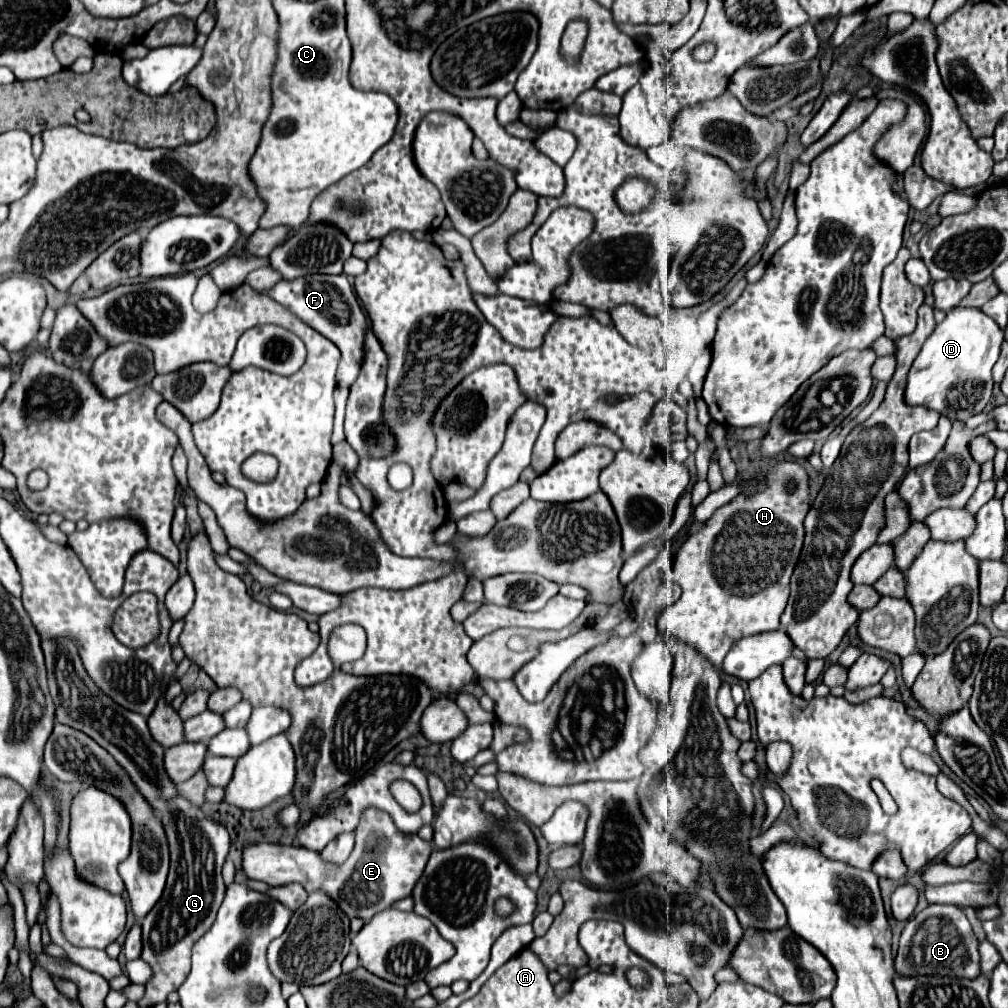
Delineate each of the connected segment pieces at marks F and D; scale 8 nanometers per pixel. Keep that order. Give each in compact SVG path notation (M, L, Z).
M305 275L291 281L279 281L271 291L269 297L297 315L303 323L311 325L323 337L333 341L341 351L341 361L337 367L337 385L349 387L357 379L359 363L361 363L361 341L367 329L365 313L357 301L357 295L347 279L347 275Z
M951 309L927 337L909 369L905 403L923 405L949 417L951 421L967 421L969 417L981 413L991 399L991 369L997 363L1001 341L1003 331L997 323L989 321L981 309Z

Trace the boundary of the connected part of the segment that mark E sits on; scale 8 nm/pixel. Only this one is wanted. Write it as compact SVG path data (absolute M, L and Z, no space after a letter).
M367 807L355 829L355 847L345 865L335 867L321 863L321 855L305 847L255 843L243 847L241 867L249 879L265 881L271 887L297 881L307 889L307 893L313 889L325 889L351 919L361 917L363 921L369 921L375 913L411 895L413 885L421 877L431 851L431 843L423 841L419 835L399 833L387 812Z

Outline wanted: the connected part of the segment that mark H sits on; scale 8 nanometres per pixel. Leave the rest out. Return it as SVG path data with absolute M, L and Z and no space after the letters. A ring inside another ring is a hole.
M779 461L773 463L769 471L763 477L757 477L755 481L763 489L751 495L741 493L727 505L719 507L697 533L691 533L683 541L683 545L675 553L673 569L665 575L667 581L679 583L683 593L677 603L669 605L659 613L659 631L665 635L677 635L681 641L699 649L699 653L703 653L703 657L713 661L713 665L717 667L725 659L725 653L731 649L731 645L741 637L775 631L781 627L779 619L789 599L789 579L803 549L803 519L811 509L809 477L805 467L795 461ZM787 479L795 479L795 483L799 485L795 493L785 491Z

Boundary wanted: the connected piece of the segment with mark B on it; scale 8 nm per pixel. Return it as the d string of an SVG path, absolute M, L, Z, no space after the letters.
M931 903L921 913L917 913L911 921L907 921L895 957L895 971L905 975L939 973L949 977L955 975L955 977L973 979L981 973L977 945L979 941L975 939L965 913L957 905Z

